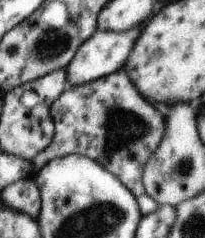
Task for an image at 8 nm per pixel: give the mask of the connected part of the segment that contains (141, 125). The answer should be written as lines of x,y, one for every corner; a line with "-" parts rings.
121,68
101,79
66,90
51,104
50,114
54,121
54,136
50,144
41,150
32,163
31,177
53,158
79,154
101,164
121,180
136,197
143,216
153,213
158,203
147,195
142,184
144,165
159,147
166,130
165,113
149,105
131,83
127,72

